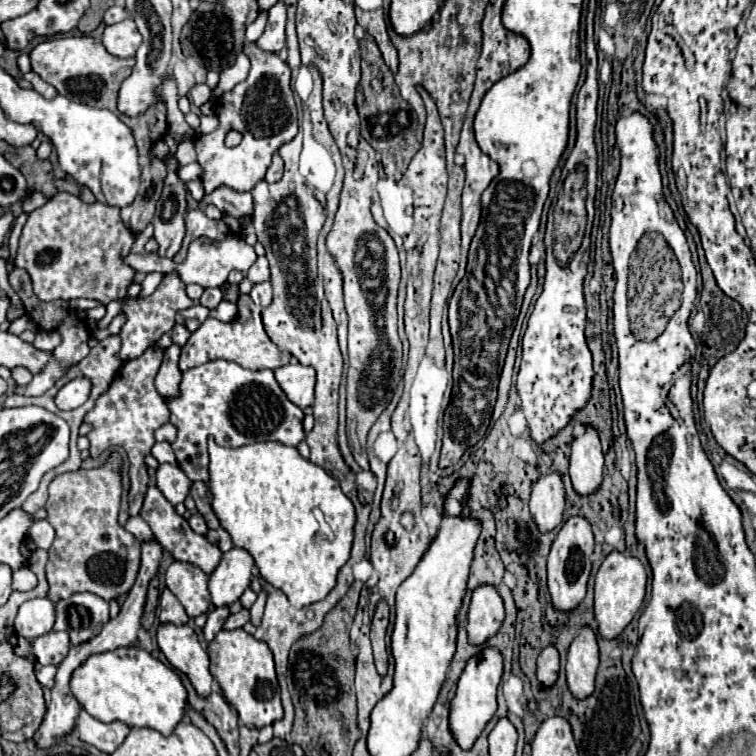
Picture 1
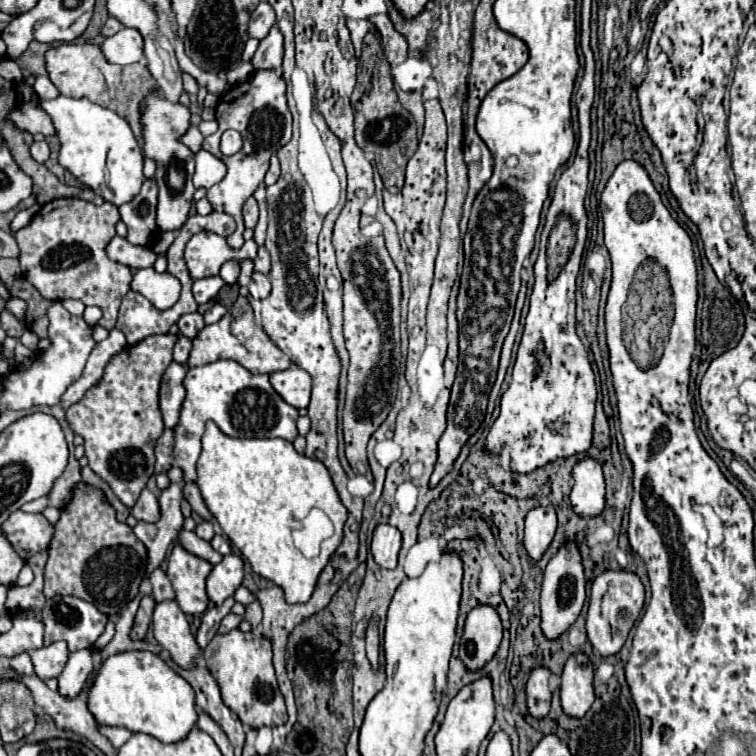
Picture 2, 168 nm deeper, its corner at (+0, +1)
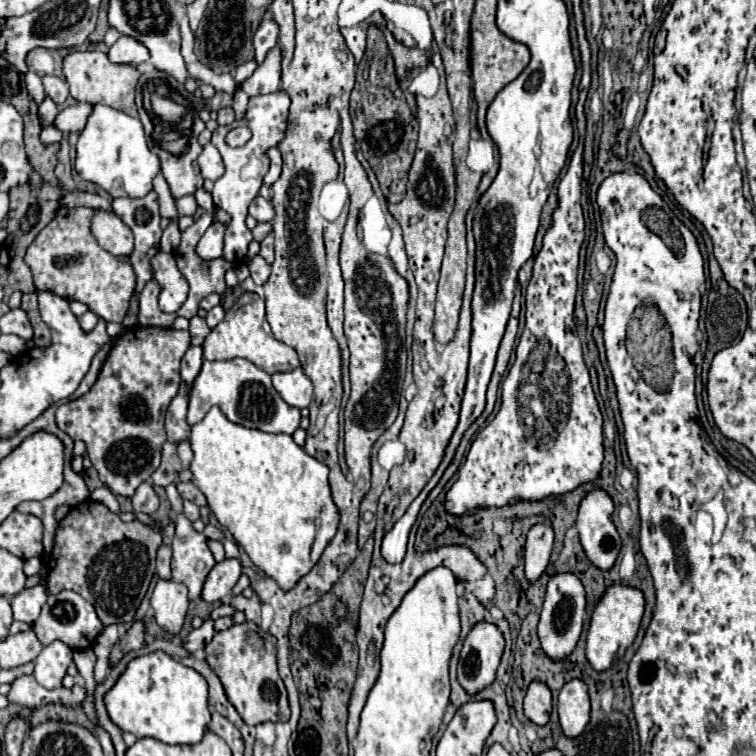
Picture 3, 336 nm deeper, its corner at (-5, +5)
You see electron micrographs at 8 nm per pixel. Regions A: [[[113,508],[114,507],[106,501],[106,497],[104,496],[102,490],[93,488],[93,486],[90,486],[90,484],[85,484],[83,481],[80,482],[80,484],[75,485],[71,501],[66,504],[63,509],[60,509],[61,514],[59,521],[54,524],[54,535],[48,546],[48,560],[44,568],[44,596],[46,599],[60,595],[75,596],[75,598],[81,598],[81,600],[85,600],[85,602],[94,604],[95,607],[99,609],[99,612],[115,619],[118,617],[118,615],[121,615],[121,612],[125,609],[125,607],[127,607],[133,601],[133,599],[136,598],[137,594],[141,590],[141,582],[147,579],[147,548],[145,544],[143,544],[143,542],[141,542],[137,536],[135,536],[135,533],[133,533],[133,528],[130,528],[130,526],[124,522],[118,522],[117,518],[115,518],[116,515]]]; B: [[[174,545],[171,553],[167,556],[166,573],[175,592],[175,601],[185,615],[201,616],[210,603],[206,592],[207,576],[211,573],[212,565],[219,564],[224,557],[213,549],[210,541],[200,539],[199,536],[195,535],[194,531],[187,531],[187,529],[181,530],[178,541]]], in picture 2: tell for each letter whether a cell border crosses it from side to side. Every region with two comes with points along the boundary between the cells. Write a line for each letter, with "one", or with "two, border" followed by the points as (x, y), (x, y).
A: one
B: two, border (177, 542), (205, 559), (211, 565)

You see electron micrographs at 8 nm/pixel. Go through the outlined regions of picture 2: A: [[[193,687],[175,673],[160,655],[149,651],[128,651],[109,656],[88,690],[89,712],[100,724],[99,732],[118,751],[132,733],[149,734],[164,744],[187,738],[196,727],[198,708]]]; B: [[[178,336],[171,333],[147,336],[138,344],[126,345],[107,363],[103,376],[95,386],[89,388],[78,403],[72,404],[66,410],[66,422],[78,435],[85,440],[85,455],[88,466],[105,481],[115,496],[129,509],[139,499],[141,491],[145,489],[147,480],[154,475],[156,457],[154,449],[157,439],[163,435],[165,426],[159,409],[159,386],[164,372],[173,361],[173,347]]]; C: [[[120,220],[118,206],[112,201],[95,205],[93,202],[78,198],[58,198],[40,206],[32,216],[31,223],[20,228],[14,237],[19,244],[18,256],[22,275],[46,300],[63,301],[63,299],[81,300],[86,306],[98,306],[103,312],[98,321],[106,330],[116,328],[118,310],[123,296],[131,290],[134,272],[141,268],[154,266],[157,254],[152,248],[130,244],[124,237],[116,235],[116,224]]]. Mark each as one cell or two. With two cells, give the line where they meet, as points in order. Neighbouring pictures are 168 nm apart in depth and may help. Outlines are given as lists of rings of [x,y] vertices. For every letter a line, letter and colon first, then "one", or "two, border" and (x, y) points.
A: two, border (100, 725), (122, 726), (131, 733)
B: one
C: two, border (116, 235), (106, 244), (105, 253), (111, 259), (129, 267), (133, 272)

